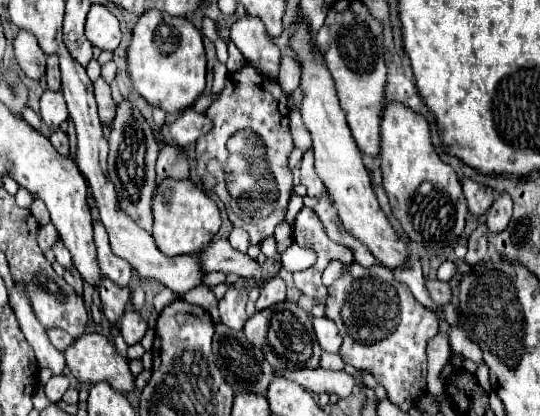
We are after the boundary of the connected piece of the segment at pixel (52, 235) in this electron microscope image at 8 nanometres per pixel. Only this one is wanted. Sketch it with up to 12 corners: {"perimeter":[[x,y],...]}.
{"perimeter":[[54,224],[40,226],[36,238],[50,250],[58,238]]}

